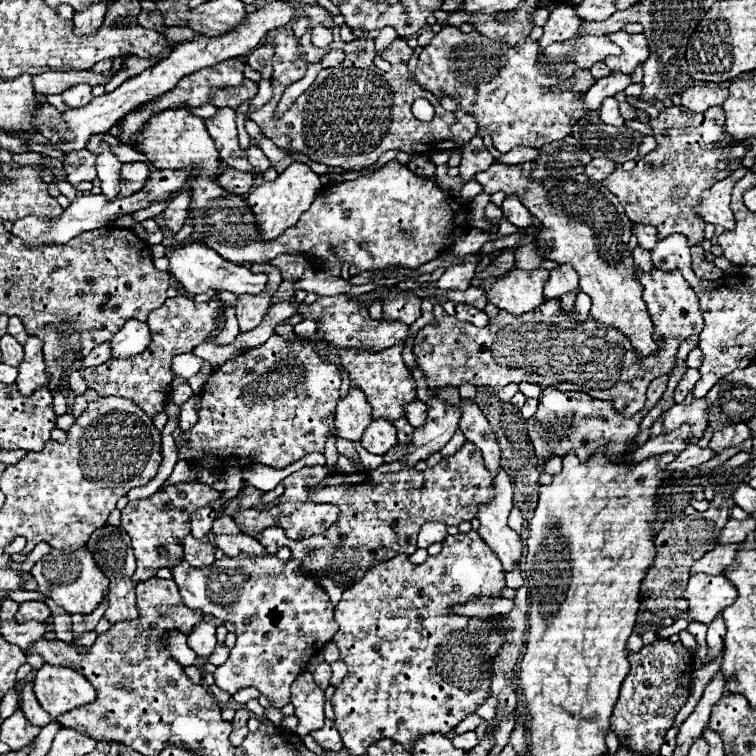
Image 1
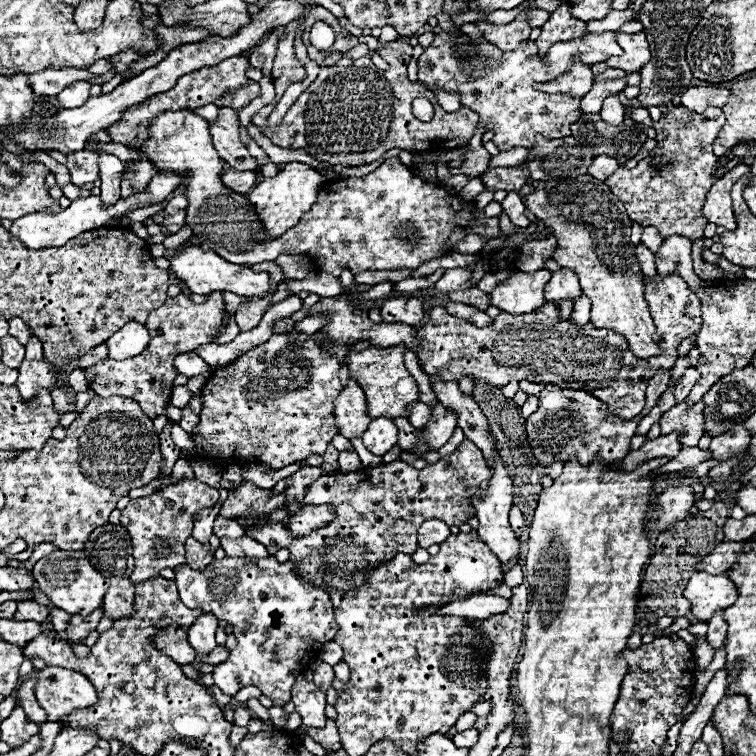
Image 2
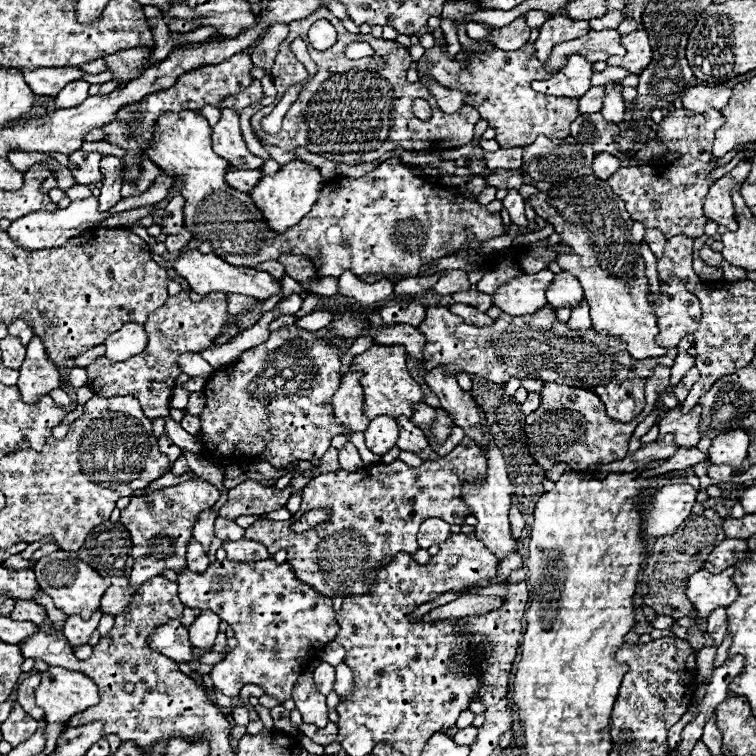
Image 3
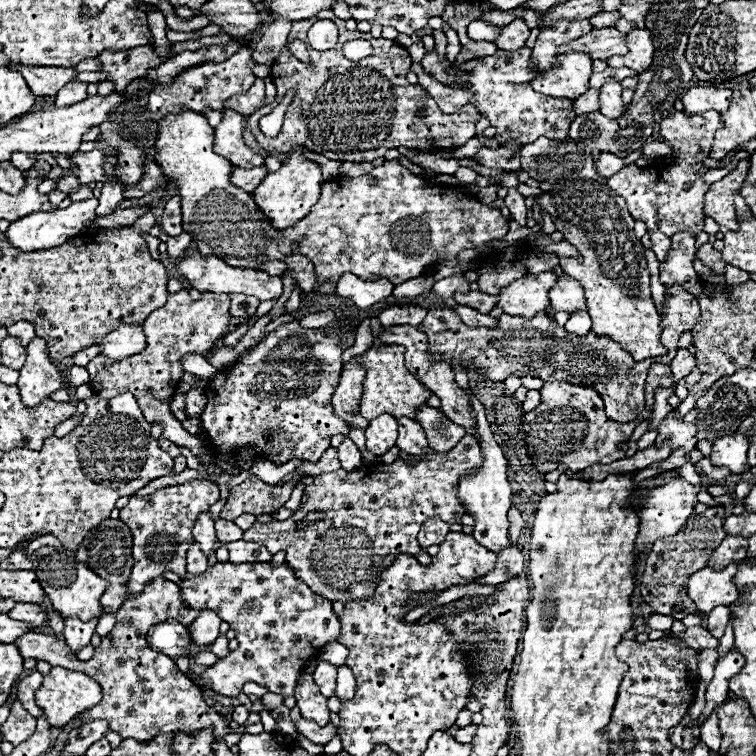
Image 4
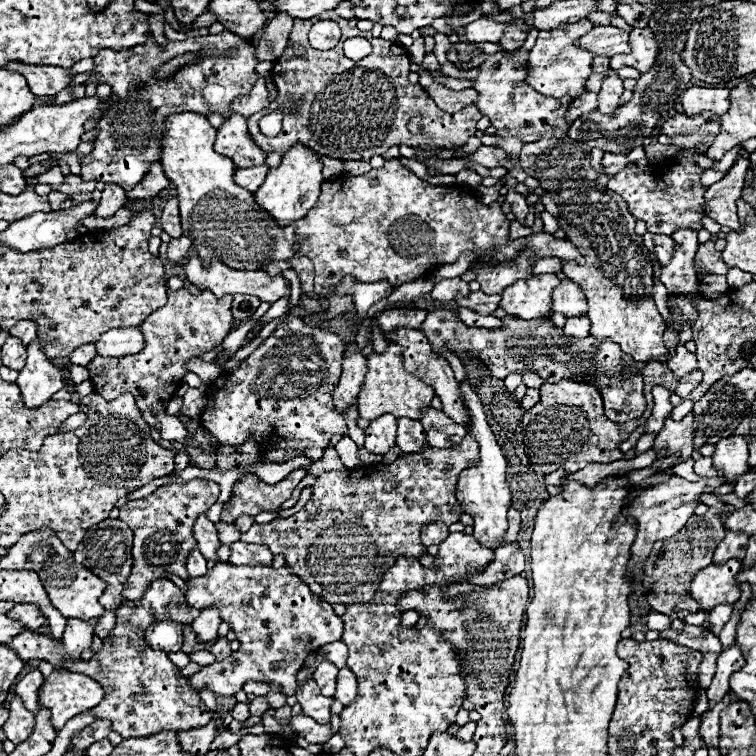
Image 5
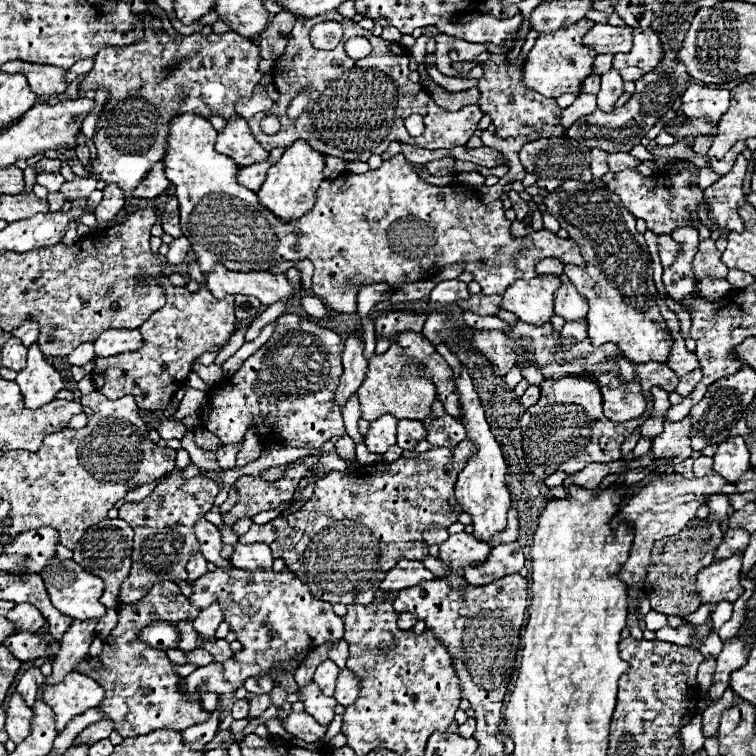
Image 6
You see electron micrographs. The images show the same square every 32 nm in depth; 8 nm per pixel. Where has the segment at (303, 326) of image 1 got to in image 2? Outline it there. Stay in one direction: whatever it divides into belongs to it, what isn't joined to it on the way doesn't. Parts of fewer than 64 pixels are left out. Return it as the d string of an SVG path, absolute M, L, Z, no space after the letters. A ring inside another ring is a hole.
M320 314L320 316L306 316L304 320L300 320L300 322L296 322L296 330L302 330L302 332L318 332L324 324L328 322L328 318L324 316L324 314Z

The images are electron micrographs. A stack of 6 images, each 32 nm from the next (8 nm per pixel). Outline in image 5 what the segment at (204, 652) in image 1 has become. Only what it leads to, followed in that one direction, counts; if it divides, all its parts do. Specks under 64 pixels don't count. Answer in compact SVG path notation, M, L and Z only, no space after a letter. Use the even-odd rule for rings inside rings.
M216 606L200 610L200 616L192 622L192 630L198 636L198 642L202 644L208 640L216 640L220 622L222 622L222 618L220 618L220 610Z

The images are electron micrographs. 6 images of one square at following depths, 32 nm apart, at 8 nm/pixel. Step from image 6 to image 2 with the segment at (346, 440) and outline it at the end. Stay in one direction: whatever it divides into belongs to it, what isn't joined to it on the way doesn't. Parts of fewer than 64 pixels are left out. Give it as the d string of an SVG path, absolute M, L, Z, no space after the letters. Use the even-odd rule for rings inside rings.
M353 447L347 451L339 453L338 465L340 471L348 473L356 472L363 468L359 456Z

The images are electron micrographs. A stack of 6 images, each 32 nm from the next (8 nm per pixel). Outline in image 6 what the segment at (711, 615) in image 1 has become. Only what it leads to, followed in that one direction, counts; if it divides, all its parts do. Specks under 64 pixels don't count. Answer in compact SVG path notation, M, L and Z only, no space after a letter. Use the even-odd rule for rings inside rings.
M734 554L726 560L714 560L708 568L696 574L696 592L702 596L702 604L722 602L722 600L738 600L744 592L740 584L740 568L742 556Z

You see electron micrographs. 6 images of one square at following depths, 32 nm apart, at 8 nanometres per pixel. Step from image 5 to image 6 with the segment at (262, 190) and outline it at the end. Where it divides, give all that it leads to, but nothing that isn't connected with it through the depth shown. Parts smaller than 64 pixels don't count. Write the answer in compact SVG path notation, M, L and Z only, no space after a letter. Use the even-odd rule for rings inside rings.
M296 140L286 148L282 158L268 168L266 182L258 190L260 204L264 204L270 212L280 216L282 220L298 220L314 206L314 190L320 180L324 180L324 154L314 150L306 140Z

